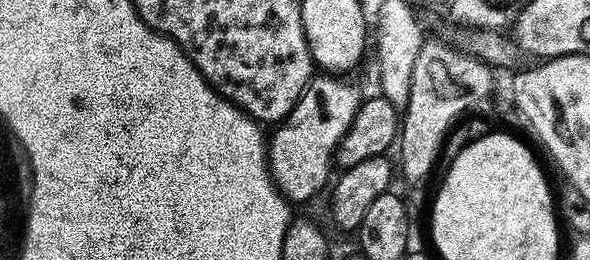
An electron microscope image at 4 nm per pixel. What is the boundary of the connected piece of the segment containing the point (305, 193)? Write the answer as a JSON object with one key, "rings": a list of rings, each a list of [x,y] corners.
{"rings":[[[321,73],[310,82],[309,86],[299,97],[295,109],[291,109],[287,121],[282,122],[276,128],[277,131],[267,139],[267,158],[269,160],[269,175],[277,186],[281,196],[288,199],[290,204],[305,203],[308,199],[313,199],[321,190],[328,188],[331,183],[329,170],[334,170],[337,146],[341,144],[341,139],[347,133],[355,113],[359,110],[363,102],[363,94],[353,83],[348,83],[348,78],[334,77],[329,73]]]}

